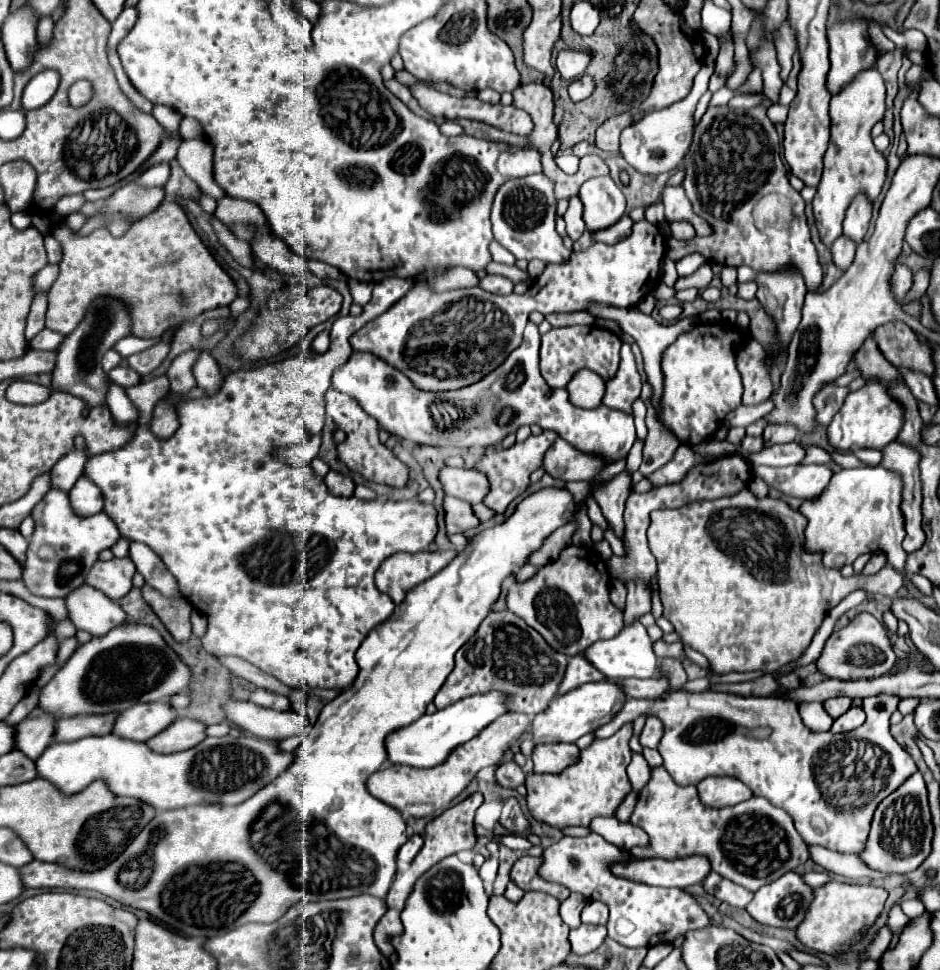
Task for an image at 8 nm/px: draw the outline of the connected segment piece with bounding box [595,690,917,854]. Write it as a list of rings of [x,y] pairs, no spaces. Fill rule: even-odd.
[[[677,690],[677,692],[673,692],[671,696],[667,696],[665,700],[635,700],[635,698],[627,698],[625,702],[623,702],[623,708],[607,722],[607,724],[603,724],[603,726],[599,726],[597,730],[595,730],[595,736],[597,738],[609,738],[613,732],[617,732],[617,728],[621,726],[621,724],[625,724],[625,720],[635,720],[641,712],[649,712],[649,714],[657,714],[661,720],[663,720],[663,724],[665,724],[665,736],[663,736],[662,743],[658,745],[658,751],[663,756],[663,766],[671,776],[673,776],[673,780],[677,780],[677,784],[699,784],[703,778],[707,778],[707,776],[733,776],[733,778],[737,778],[737,780],[741,780],[743,784],[747,784],[747,788],[755,794],[755,796],[765,796],[765,798],[769,798],[769,802],[771,804],[775,804],[775,806],[779,806],[779,808],[783,808],[783,810],[787,810],[789,812],[789,816],[793,818],[793,822],[795,822],[795,828],[797,828],[797,832],[801,834],[801,838],[807,842],[807,844],[819,844],[819,846],[825,846],[825,848],[829,848],[829,850],[835,850],[835,852],[845,852],[845,854],[859,854],[861,852],[861,848],[865,846],[865,836],[867,836],[867,830],[869,830],[869,820],[873,818],[873,808],[877,808],[877,804],[889,794],[889,792],[893,792],[893,788],[897,788],[901,782],[905,782],[913,772],[917,772],[917,766],[913,764],[913,760],[911,760],[911,756],[893,740],[893,736],[889,734],[889,718],[891,718],[891,714],[897,710],[897,702],[899,702],[899,698],[897,696],[889,696],[889,694],[879,694],[879,696],[869,696],[869,698],[863,698],[862,707],[865,710],[865,714],[867,714],[867,720],[865,720],[865,724],[863,726],[859,726],[857,730],[851,730],[851,732],[845,732],[845,734],[833,734],[833,732],[811,732],[803,722],[801,722],[801,716],[799,716],[799,710],[797,710],[797,704],[793,702],[793,700],[787,700],[787,698],[763,698],[763,696],[741,696],[741,694],[731,694],[731,692],[699,692],[699,694],[691,694],[691,692],[681,692],[681,690]],[[867,746],[873,746],[873,766],[867,766],[867,764],[863,764],[861,760],[857,760],[857,790],[853,790],[855,794],[855,808],[851,808],[851,806],[847,806],[847,808],[841,808],[839,804],[841,804],[841,798],[845,798],[847,796],[847,800],[849,800],[849,794],[845,794],[845,790],[843,788],[847,788],[847,782],[845,782],[845,778],[843,778],[843,770],[849,770],[849,766],[851,766],[851,750],[857,750],[857,748],[865,748],[867,750]],[[859,764],[863,764],[865,766],[865,772],[861,772],[859,774]]]

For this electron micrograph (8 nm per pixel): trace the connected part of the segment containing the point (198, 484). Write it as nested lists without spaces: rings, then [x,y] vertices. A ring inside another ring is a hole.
[[[337,318],[331,326],[331,348],[325,354],[309,352],[305,356],[287,358],[283,362],[267,364],[267,366],[261,366],[261,368],[255,368],[249,372],[229,374],[225,378],[223,390],[219,394],[215,394],[213,398],[189,398],[189,400],[177,402],[175,412],[179,418],[179,428],[169,440],[159,440],[153,434],[149,434],[149,430],[145,426],[137,426],[135,438],[127,446],[123,446],[121,450],[115,450],[115,452],[105,452],[105,454],[97,454],[97,456],[89,458],[85,464],[85,470],[83,470],[83,474],[95,486],[101,488],[103,498],[105,498],[105,512],[109,512],[109,516],[115,520],[115,524],[119,526],[119,532],[137,542],[149,544],[149,548],[157,556],[161,556],[167,570],[177,578],[181,592],[189,598],[193,608],[197,608],[199,612],[203,612],[207,616],[209,628],[207,628],[207,634],[201,638],[203,648],[213,656],[223,656],[223,654],[239,656],[293,689],[300,689],[302,686],[309,686],[310,689],[347,688],[355,680],[355,676],[357,676],[355,652],[357,652],[359,644],[369,634],[369,630],[375,628],[377,624],[381,624],[383,620],[387,620],[395,608],[393,600],[387,594],[381,594],[373,584],[373,574],[375,574],[377,566],[395,552],[427,550],[439,530],[437,508],[433,504],[425,504],[417,498],[403,500],[403,502],[393,502],[393,500],[363,502],[363,500],[357,500],[355,496],[353,498],[331,496],[327,492],[325,482],[313,474],[311,466],[289,468],[271,456],[271,450],[297,444],[297,442],[301,442],[301,438],[316,437],[316,435],[321,437],[321,434],[313,434],[313,430],[321,432],[325,416],[311,414],[311,410],[325,410],[325,392],[331,388],[329,378],[345,362],[345,358],[349,358],[349,354],[351,354],[349,336],[355,330],[359,330],[365,322],[369,322],[369,318]]]

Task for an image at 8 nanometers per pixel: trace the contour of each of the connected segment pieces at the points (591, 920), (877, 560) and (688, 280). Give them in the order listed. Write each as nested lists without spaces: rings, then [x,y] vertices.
[[[587,902],[581,912],[581,922],[591,925],[606,925],[609,918],[609,909],[601,902]]]
[[[881,554],[881,556],[871,556],[871,560],[865,564],[865,568],[863,568],[859,574],[861,574],[861,576],[877,574],[885,564],[887,564],[887,556],[885,556],[885,554]]]
[[[695,272],[691,276],[679,278],[673,288],[675,290],[683,290],[683,288],[705,288],[705,286],[709,286],[711,278],[713,278],[713,272]]]

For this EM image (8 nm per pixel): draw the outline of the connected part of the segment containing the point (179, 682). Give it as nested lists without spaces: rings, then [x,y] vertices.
[[[129,622],[121,624],[121,628],[113,628],[113,632],[101,638],[91,638],[87,644],[81,644],[51,682],[41,688],[39,708],[55,720],[79,714],[111,714],[141,702],[165,700],[171,694],[183,692],[187,684],[189,668],[163,642],[159,632]]]

